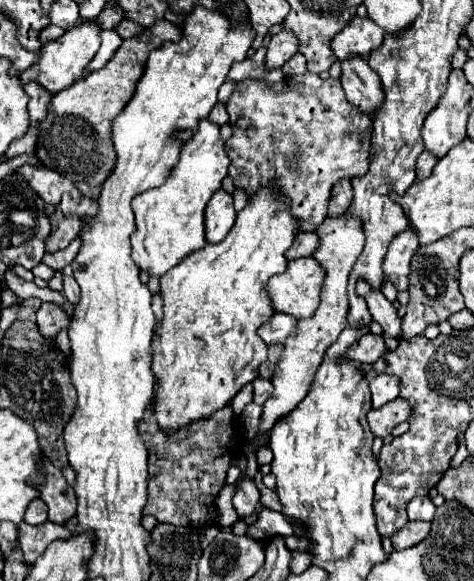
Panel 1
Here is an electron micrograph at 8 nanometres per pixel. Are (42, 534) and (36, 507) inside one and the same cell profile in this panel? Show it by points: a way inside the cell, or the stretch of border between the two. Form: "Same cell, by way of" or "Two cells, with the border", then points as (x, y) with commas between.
Two cells, with the border (23, 522), (29, 523), (29, 525), (37, 526), (41, 523), (45, 523), (45, 521), (48, 520)

